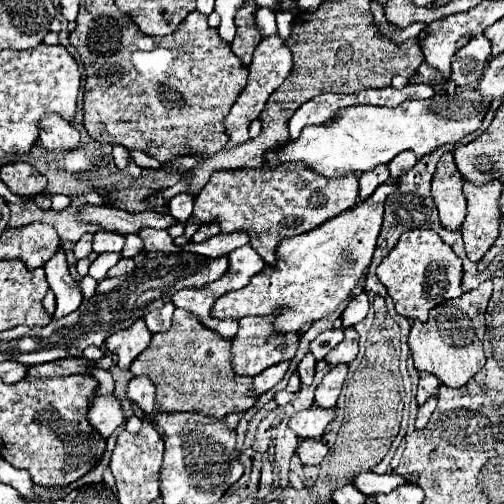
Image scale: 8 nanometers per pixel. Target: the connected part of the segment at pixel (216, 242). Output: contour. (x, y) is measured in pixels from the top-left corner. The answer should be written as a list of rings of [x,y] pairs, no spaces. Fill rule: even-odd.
[[[239,231],[239,233],[219,233],[203,243],[187,243],[183,245],[183,251],[189,253],[197,253],[197,255],[205,255],[205,257],[221,257],[221,255],[229,255],[235,247],[247,245],[249,243],[249,235]]]

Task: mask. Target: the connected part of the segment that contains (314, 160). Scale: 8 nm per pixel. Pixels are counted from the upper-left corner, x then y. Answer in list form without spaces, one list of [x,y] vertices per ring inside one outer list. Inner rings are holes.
[[[475,89],[437,93],[433,99],[405,101],[395,109],[389,107],[347,107],[327,123],[317,127],[305,127],[301,137],[287,143],[277,153],[269,153],[265,167],[277,167],[287,161],[301,161],[311,165],[325,177],[337,177],[343,173],[371,171],[377,165],[387,165],[401,151],[413,151],[417,157],[425,157],[445,143],[459,143],[469,133],[481,127],[489,111],[491,99],[483,99]]]

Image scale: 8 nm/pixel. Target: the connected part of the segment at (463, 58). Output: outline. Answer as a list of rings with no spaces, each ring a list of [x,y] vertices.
[[[485,35],[473,37],[465,47],[461,47],[455,53],[455,59],[451,61],[453,83],[455,85],[475,83],[483,75],[483,69],[489,61],[489,53],[491,53],[491,43],[487,41],[487,37]]]

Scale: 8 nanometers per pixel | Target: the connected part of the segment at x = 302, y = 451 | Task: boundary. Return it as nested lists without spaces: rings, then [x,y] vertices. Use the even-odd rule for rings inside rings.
[[[315,439],[301,441],[297,449],[297,455],[303,465],[319,465],[327,453],[329,453],[329,447],[323,441],[315,441]]]

